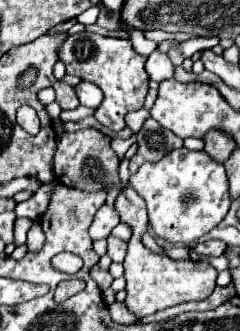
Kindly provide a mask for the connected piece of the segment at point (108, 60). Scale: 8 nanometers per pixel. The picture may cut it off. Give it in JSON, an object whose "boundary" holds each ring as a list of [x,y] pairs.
{"boundary":[[[96,33],[70,35],[60,45],[58,57],[66,65],[66,73],[78,75],[104,91],[104,101],[96,109],[96,119],[112,131],[122,131],[126,127],[126,113],[144,107],[144,97],[148,93],[148,73],[144,69],[146,57],[138,55],[128,39],[102,37]]]}

